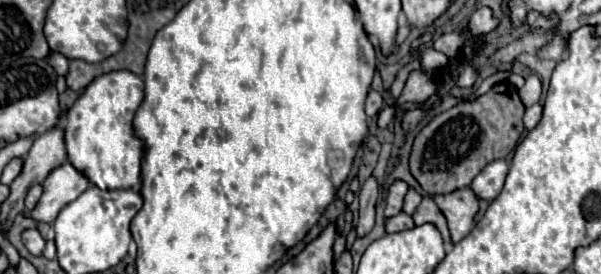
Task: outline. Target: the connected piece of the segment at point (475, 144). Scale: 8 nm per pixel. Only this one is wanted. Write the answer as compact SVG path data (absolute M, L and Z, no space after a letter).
M504 83L502 87L494 87L488 93L480 95L478 99L460 101L458 105L450 107L448 111L436 115L416 135L414 147L412 147L412 153L410 153L410 171L412 171L412 175L422 185L422 189L428 191L430 195L452 193L454 189L468 187L472 183L472 179L488 163L492 163L496 159L504 159L504 157L508 157L516 149L516 145L518 145L520 137L522 137L522 131L524 131L522 115L524 115L524 103L522 103L518 91L510 83Z

